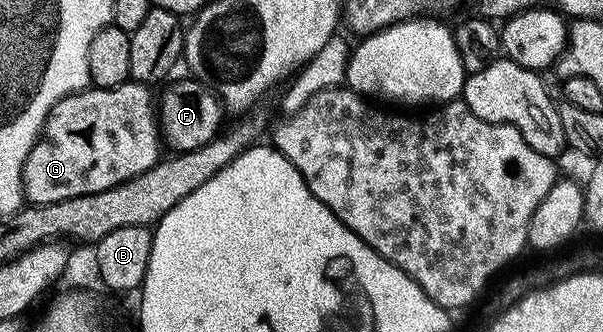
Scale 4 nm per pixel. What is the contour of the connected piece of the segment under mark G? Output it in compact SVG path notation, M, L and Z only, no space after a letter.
M127 81L116 85L115 87L95 87L91 86L85 91L78 91L74 95L64 97L59 101L53 109L48 113L46 123L42 127L42 133L38 136L38 140L34 142L34 147L28 153L28 157L24 161L24 169L22 170L22 194L31 204L55 203L56 201L68 201L72 197L80 197L81 195L91 195L92 193L100 193L104 189L112 189L121 183L127 183L130 179L136 177L152 169L158 163L160 156L163 154L163 140L160 138L160 120L156 114L156 99L150 96L151 88L144 83L135 83Z

